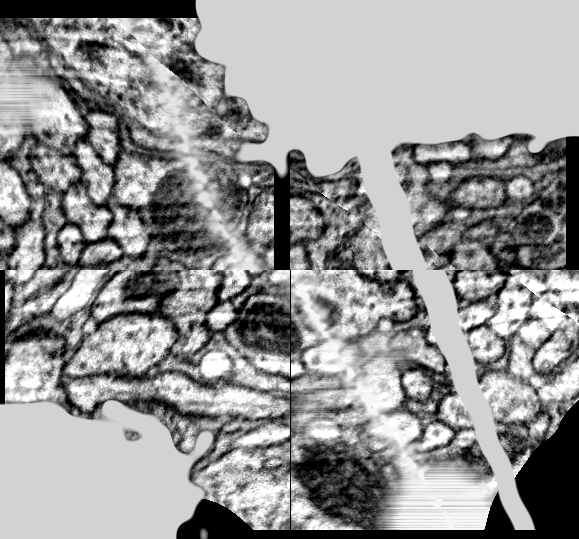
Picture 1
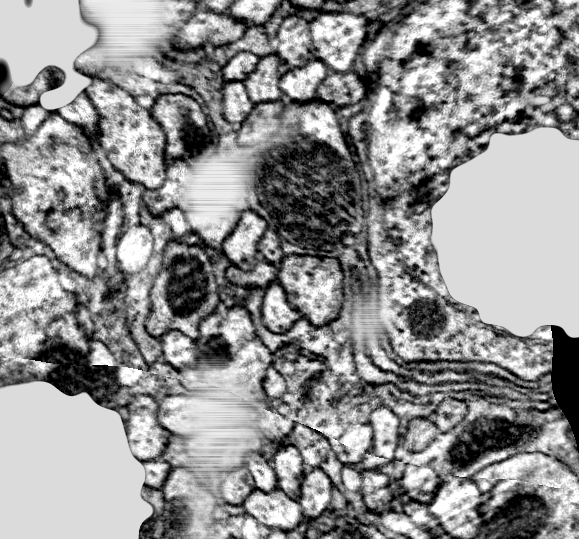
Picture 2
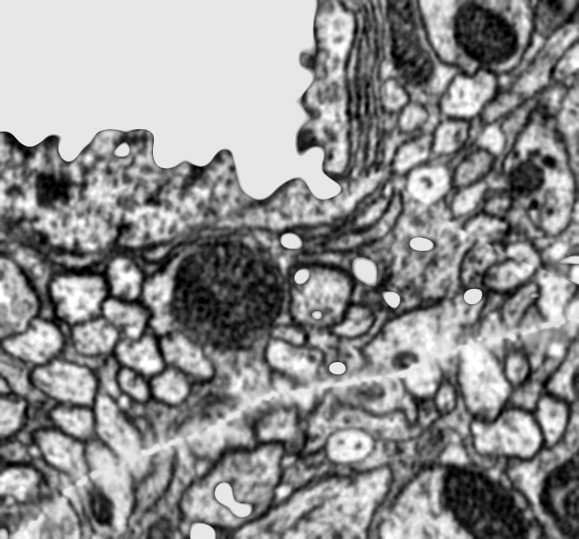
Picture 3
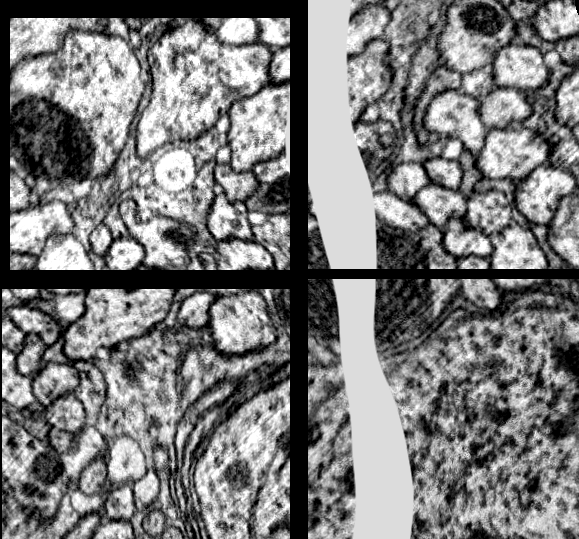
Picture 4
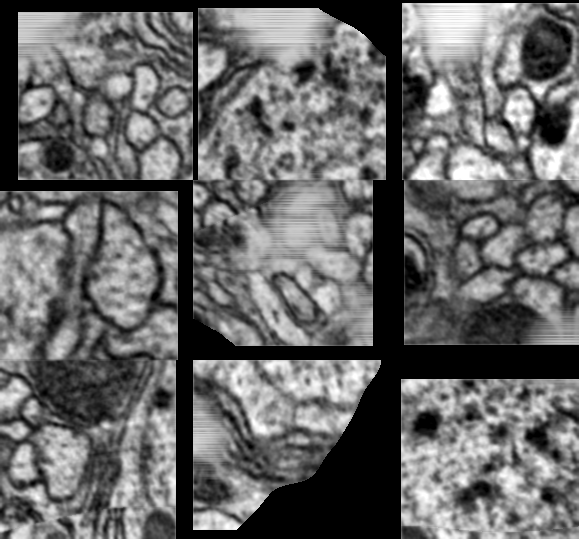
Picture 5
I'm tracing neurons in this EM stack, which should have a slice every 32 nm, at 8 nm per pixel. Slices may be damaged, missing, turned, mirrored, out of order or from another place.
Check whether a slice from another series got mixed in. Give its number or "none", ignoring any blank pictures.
none

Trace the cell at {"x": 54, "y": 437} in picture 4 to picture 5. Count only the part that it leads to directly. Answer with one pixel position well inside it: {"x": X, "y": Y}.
{"x": 60, "y": 117}

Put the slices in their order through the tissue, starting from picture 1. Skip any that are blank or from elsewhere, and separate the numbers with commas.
1, 5, 2, 3, 4

